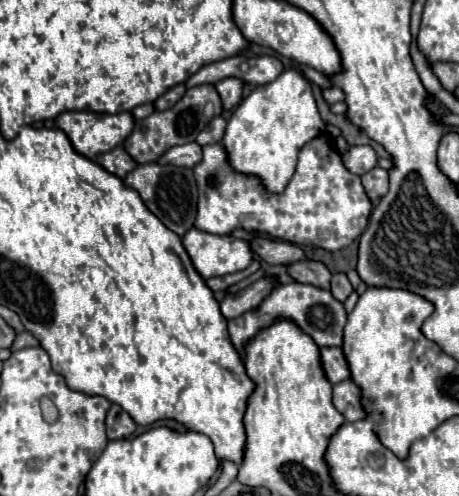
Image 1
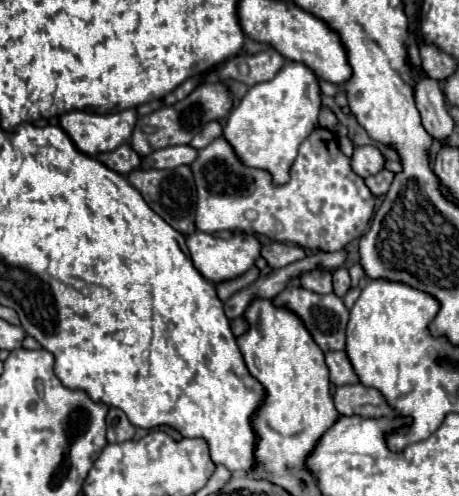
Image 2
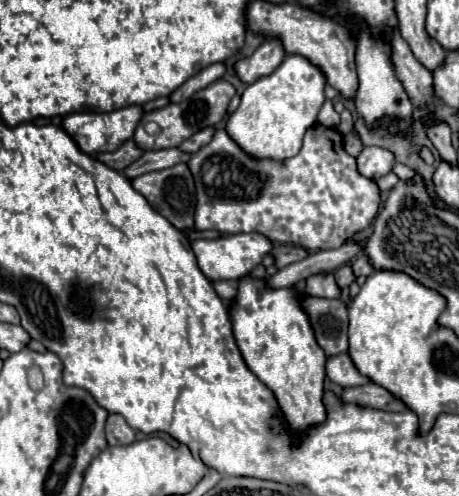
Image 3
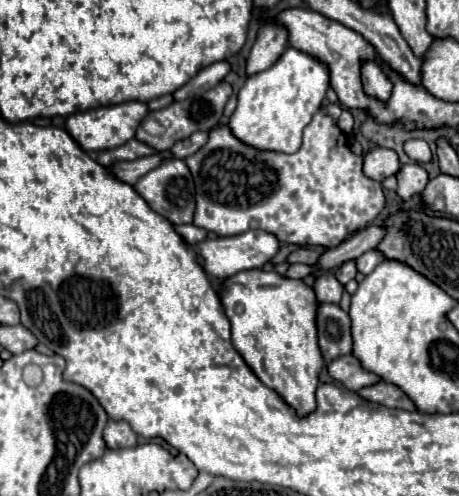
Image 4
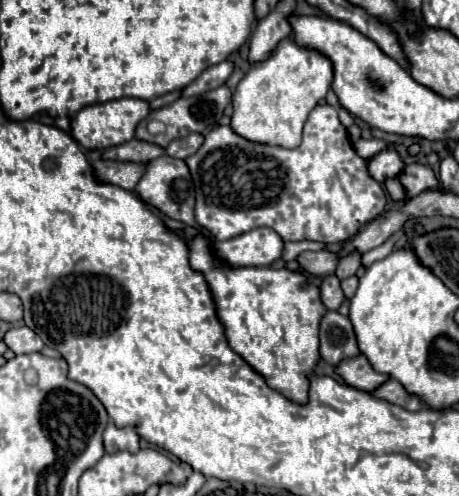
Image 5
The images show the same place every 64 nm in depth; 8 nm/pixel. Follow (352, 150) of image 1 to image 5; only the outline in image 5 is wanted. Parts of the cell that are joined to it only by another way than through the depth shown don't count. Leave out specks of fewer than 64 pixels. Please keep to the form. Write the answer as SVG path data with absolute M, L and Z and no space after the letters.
M392 148L380 150L376 156L368 160L368 174L378 182L396 178L402 172L402 168L404 168L404 162L400 160L398 152Z

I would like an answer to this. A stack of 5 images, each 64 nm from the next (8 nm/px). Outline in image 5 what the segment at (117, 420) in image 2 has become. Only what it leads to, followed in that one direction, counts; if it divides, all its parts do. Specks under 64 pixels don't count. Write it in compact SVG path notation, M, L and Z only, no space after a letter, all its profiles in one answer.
M110 422L104 430L104 448L106 448L106 452L118 452L118 450L138 452L140 450L140 436L130 426L118 428Z

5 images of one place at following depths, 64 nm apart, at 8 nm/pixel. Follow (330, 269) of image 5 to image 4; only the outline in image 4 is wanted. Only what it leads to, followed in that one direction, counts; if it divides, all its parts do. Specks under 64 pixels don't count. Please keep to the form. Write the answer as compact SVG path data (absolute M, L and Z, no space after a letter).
M298 248L294 252L288 254L288 264L294 264L294 262L304 262L304 264L312 264L316 262L316 256L320 256L320 252L316 250L310 250L310 248Z

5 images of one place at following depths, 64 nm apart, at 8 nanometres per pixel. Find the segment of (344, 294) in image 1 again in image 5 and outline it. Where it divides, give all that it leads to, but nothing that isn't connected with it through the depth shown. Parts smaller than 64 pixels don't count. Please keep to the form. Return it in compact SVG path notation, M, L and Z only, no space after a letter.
M350 254L338 262L336 276L338 276L338 280L346 280L346 278L354 276L358 268L360 268L360 254Z

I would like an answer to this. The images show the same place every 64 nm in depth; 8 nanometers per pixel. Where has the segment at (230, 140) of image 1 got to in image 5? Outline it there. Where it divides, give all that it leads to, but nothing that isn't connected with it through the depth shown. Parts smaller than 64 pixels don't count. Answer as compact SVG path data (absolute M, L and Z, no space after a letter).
M286 38L278 44L274 54L260 64L254 64L248 74L240 80L232 104L232 130L258 144L298 148L302 140L302 128L308 120L308 114L316 104L326 96L332 84L332 64L326 56L316 50L300 48L292 38Z

